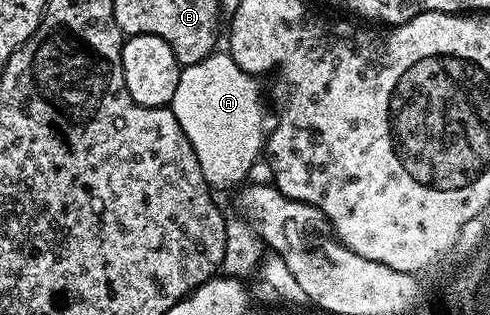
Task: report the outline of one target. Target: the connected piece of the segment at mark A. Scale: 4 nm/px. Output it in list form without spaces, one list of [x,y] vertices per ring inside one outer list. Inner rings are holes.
[[[221,51],[180,70],[169,106],[193,145],[202,175],[214,190],[227,189],[245,178],[264,152],[267,126],[258,83],[230,54]]]

